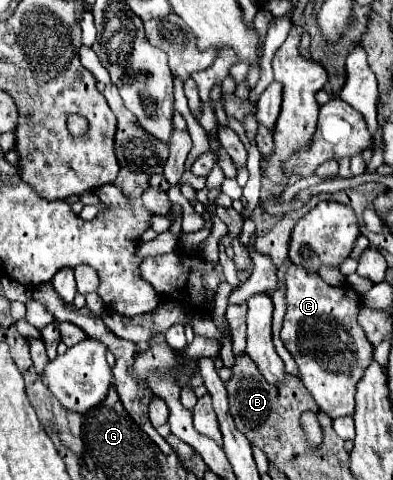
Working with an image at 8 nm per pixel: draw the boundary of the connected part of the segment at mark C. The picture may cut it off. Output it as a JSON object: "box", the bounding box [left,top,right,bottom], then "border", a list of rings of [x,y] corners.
{"box":[280,265,372,419],"border":[[[290,265],[286,271],[286,315],[280,331],[284,347],[298,363],[300,381],[330,419],[352,415],[356,383],[372,359],[372,345],[356,327],[360,295],[350,287],[332,287],[318,273]]]}

